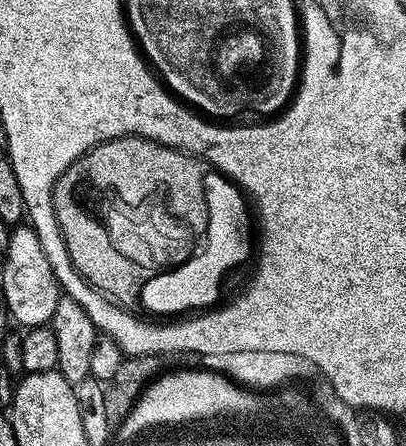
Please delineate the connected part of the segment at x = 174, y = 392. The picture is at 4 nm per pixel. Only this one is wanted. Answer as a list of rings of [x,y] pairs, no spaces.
[[[205,367],[199,369],[181,369],[171,373],[164,372],[150,380],[143,391],[133,401],[128,411],[132,417],[144,421],[169,421],[199,415],[206,417],[206,413],[215,413],[227,409],[235,403],[238,384],[218,371]]]

